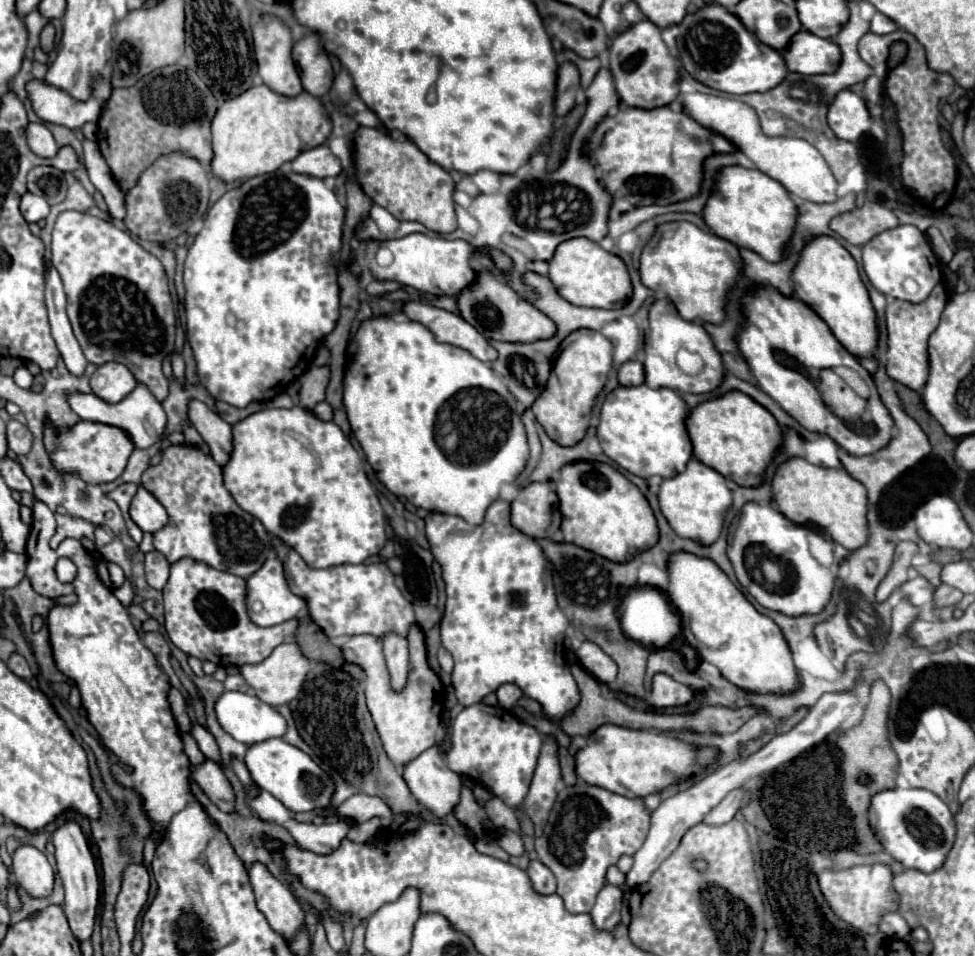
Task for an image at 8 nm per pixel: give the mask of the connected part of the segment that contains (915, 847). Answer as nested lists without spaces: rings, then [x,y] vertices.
[[[888,789],[870,799],[868,823],[880,845],[904,867],[930,873],[938,869],[954,843],[954,817],[948,805],[926,789]]]

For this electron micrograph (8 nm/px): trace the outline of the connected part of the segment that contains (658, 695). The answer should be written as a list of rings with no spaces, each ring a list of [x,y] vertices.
[[[656,673],[652,679],[652,705],[688,705],[690,701],[694,701],[694,695],[696,693],[692,691],[692,687],[678,683],[670,675]]]

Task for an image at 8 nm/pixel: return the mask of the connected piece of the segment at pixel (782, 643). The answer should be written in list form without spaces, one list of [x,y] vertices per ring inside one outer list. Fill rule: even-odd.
[[[674,551],[666,567],[666,593],[676,611],[688,615],[688,627],[682,621],[682,633],[698,651],[700,659],[716,665],[730,683],[746,691],[780,693],[798,687],[792,653],[780,627],[770,617],[758,613],[712,559],[688,551]],[[686,629],[690,629],[690,633]]]

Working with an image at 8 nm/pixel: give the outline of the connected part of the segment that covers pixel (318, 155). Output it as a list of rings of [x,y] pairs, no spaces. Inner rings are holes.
[[[318,145],[298,155],[292,161],[292,171],[300,175],[324,179],[324,177],[340,175],[342,165],[340,165],[340,159],[330,151],[328,145]]]

